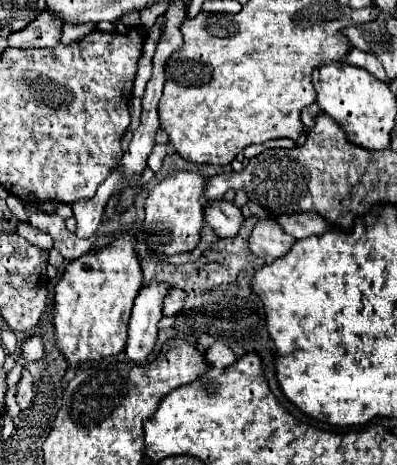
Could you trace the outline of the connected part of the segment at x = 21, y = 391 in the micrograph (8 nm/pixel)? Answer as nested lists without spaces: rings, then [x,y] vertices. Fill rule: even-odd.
[[[22,369],[22,377],[16,383],[16,403],[18,407],[28,407],[32,403],[32,375],[28,369]]]

